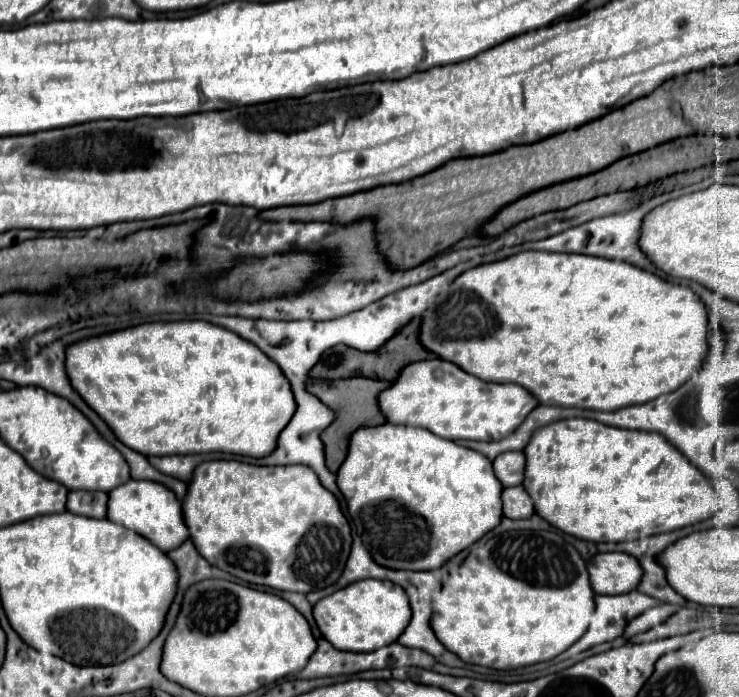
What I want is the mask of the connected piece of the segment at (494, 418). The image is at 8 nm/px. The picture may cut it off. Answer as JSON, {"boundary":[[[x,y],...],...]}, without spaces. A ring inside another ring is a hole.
{"boundary":[[[440,358],[408,364],[400,370],[396,382],[380,392],[378,408],[388,424],[408,424],[426,428],[448,440],[500,440],[514,432],[524,416],[536,408],[538,402],[528,390],[516,384],[482,382],[470,376],[456,364]],[[436,370],[442,374],[436,376]]]}

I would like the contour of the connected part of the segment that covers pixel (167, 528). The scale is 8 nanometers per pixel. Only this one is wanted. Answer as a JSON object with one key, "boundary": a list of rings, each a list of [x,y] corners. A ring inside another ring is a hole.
{"boundary":[[[128,480],[120,488],[114,488],[108,494],[106,520],[112,520],[114,524],[120,524],[126,530],[144,536],[162,552],[170,552],[188,540],[186,524],[182,522],[180,500],[176,500],[174,492],[170,492],[166,486],[150,480]]]}

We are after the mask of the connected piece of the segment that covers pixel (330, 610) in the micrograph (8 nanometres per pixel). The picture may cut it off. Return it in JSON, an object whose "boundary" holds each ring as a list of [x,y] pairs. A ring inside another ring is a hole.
{"boundary":[[[358,580],[314,604],[314,620],[322,636],[334,648],[356,648],[352,652],[370,652],[396,642],[412,616],[408,596],[400,586],[386,580]]]}

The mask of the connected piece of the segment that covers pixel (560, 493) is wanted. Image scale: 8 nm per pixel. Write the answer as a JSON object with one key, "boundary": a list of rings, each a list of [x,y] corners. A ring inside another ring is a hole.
{"boundary":[[[566,418],[536,430],[524,448],[524,490],[534,510],[554,528],[586,542],[620,542],[692,526],[716,514],[712,482],[688,464],[658,432],[638,432],[600,424],[588,418]]]}

